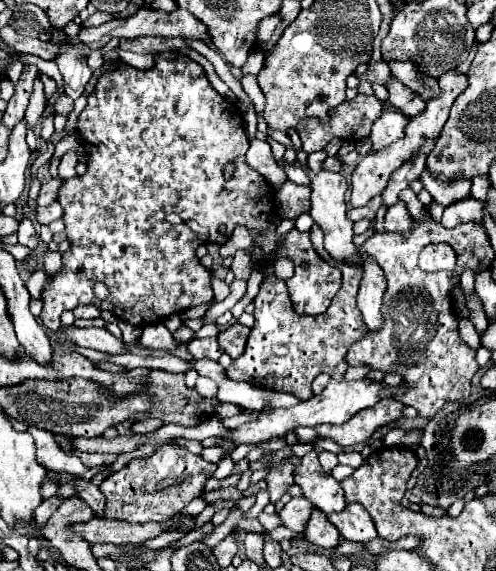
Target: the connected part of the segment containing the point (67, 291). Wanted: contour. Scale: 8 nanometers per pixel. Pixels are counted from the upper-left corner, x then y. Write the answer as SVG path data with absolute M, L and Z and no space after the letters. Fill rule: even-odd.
M172 52L156 54L156 66L150 70L136 70L122 64L118 70L100 76L94 92L88 96L86 108L78 116L76 132L86 152L88 170L82 178L64 180L60 186L58 202L64 208L64 222L72 248L62 256L62 270L42 288L44 308L40 312L40 322L56 332L61 327L60 316L64 310L94 304L100 310L110 310L132 326L144 326L160 322L170 314L180 314L192 306L208 304L214 297L210 272L200 266L194 252L206 242L226 244L236 226L246 226L252 232L248 254L258 246L266 250L264 258L272 254L272 262L280 256L294 262L294 276L286 280L294 310L310 316L324 314L340 290L342 272L316 254L308 232L298 232L294 228L286 238L276 232L276 224L270 224L274 188L270 188L262 174L246 164L244 156L250 142L244 126L240 126L242 118L238 108L212 88L200 64L178 52L174 52L172 58L170 54ZM228 162L234 162L232 178L218 178L218 168L224 168ZM96 282L108 286L110 294L104 300L96 300L92 290Z

